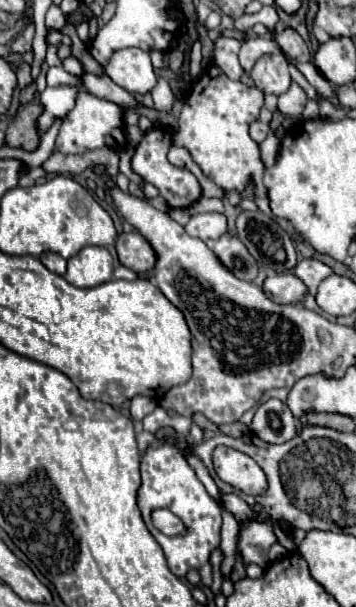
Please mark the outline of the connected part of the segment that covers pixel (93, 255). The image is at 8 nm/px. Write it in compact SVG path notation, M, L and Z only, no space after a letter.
M87 246L67 260L65 280L77 288L93 288L113 278L113 258L103 246Z

